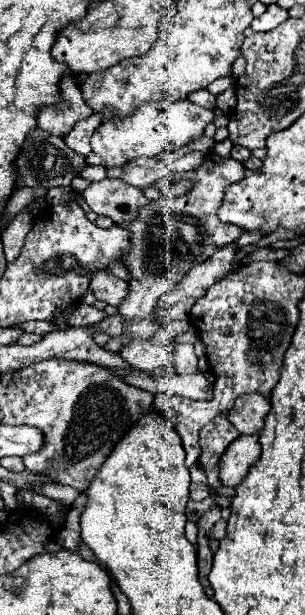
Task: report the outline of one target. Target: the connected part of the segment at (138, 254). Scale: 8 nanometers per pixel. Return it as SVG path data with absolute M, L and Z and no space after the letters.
M211 152L205 156L205 162L191 172L193 188L187 194L175 200L159 198L147 208L141 208L135 222L125 224L125 228L131 232L131 252L125 258L125 266L131 274L129 296L123 300L123 304L119 304L125 330L121 336L111 338L104 349L119 352L121 346L131 340L149 340L153 334L157 334L157 330L163 326L155 318L159 298L171 290L197 262L207 260L217 250L217 246L233 244L243 234L243 228L235 228L235 224L223 224L217 218L225 190L231 186L231 182L241 180L241 176L245 176L241 162L233 158L225 160Z

